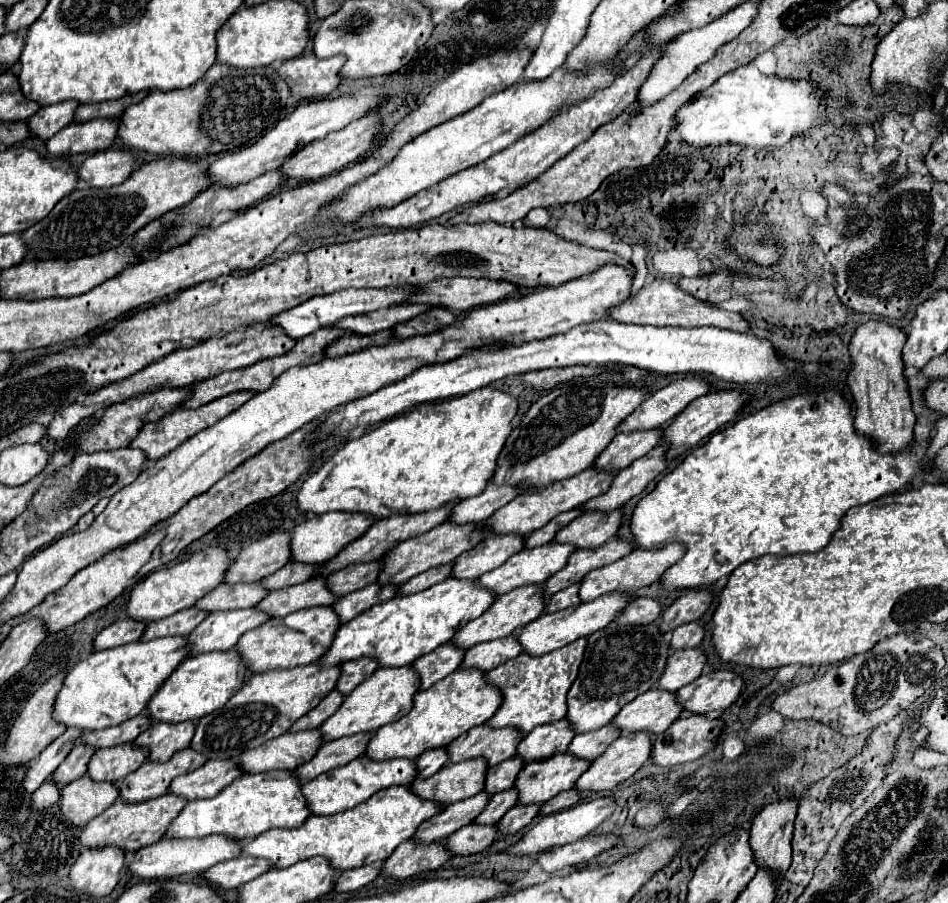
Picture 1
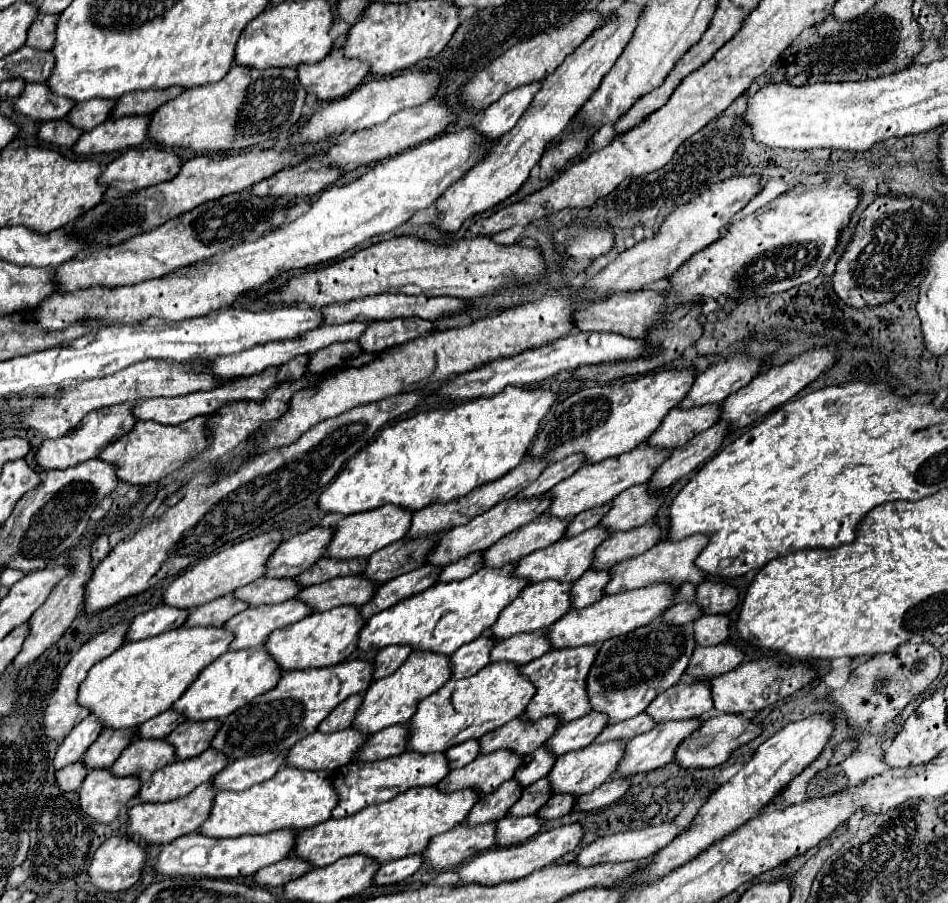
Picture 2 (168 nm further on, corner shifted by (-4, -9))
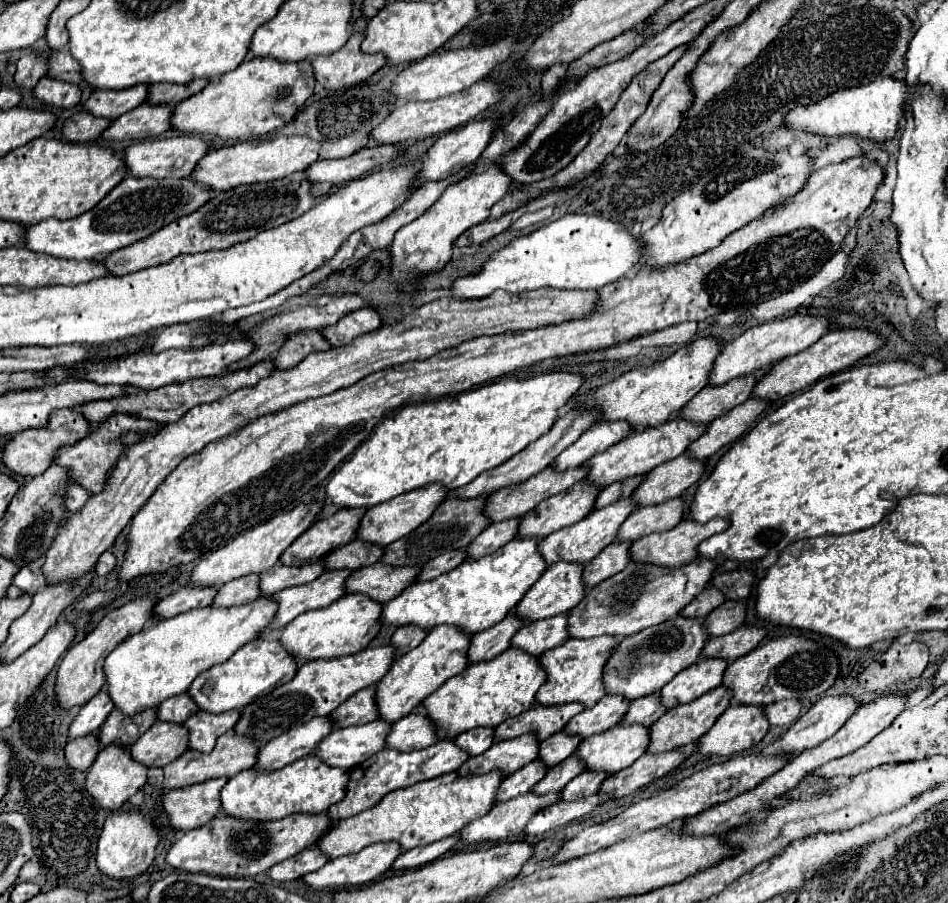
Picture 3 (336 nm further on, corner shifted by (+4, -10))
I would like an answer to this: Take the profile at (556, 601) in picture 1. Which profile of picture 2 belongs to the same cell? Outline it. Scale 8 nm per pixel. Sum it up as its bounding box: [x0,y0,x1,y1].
[571,570,609,608]

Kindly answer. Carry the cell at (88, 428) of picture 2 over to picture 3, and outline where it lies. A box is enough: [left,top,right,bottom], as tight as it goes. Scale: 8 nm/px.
[3,409,87,477]

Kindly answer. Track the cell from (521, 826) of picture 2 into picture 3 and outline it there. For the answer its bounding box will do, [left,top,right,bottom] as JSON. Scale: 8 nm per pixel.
[525,795,609,835]

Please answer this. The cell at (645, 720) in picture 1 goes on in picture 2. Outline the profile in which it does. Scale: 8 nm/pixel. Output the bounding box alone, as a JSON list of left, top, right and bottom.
[647,676,713,722]

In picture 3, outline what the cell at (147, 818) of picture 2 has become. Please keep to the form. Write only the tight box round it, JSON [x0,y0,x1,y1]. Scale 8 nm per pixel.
[163,777,227,831]

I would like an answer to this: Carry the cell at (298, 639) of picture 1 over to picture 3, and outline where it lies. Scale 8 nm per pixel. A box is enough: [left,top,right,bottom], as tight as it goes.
[279,595,381,661]

